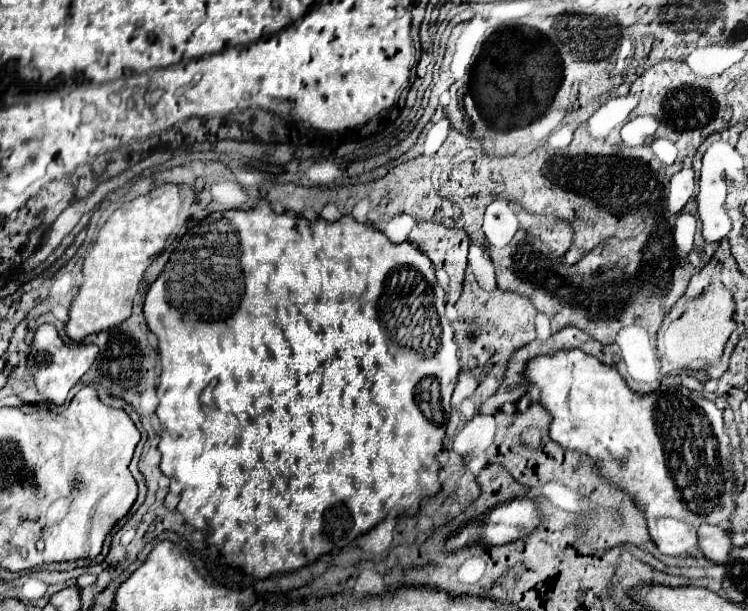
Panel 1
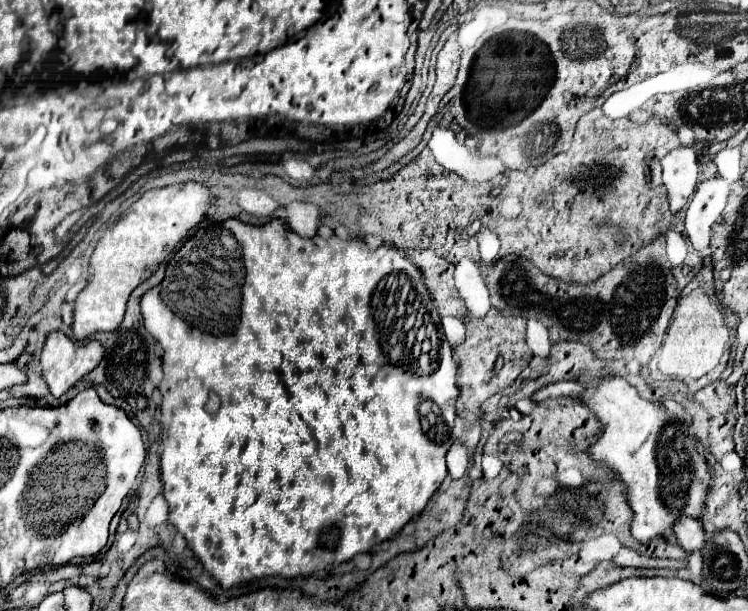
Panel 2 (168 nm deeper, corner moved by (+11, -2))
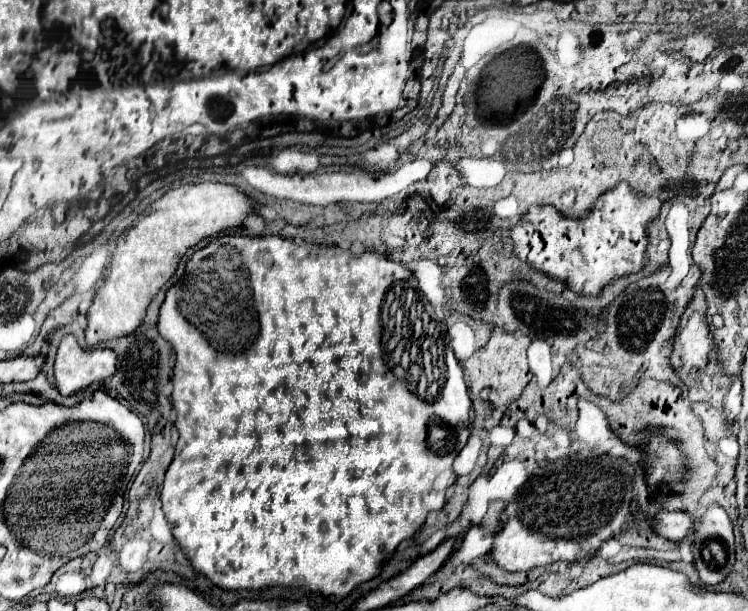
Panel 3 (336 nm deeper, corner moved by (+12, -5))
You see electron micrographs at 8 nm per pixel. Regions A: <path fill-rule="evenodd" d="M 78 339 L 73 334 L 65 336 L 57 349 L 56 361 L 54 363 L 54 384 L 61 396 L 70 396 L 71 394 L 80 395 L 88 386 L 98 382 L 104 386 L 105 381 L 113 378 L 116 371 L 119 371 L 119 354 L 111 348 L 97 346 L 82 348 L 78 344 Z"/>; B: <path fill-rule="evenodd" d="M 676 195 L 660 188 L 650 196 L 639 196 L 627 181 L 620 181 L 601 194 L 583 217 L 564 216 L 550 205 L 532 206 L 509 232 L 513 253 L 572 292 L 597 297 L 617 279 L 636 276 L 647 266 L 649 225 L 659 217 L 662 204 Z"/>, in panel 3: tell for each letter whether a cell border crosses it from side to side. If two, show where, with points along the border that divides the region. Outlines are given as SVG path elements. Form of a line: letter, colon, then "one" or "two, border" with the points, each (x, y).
A: one
B: one

